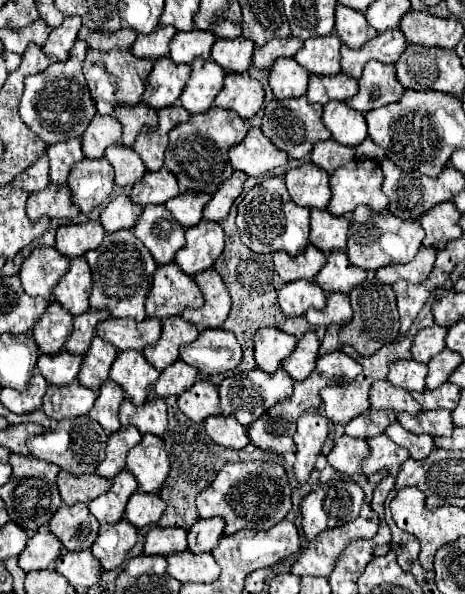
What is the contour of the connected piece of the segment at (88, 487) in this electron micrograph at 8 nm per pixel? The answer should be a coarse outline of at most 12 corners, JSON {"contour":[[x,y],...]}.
{"contour":[[58,473],[62,501],[72,505],[104,495],[110,481],[96,473]]}

